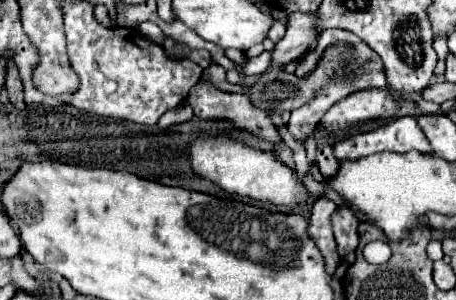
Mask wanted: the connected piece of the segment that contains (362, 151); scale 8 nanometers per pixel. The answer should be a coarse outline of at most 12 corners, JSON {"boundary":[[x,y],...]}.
{"boundary":[[413,116],[351,136],[333,146],[335,158],[417,150],[433,156]]}

